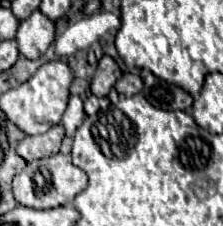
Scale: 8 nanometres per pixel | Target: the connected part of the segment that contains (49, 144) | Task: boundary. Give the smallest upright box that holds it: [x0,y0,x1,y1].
[17,124,65,160]

